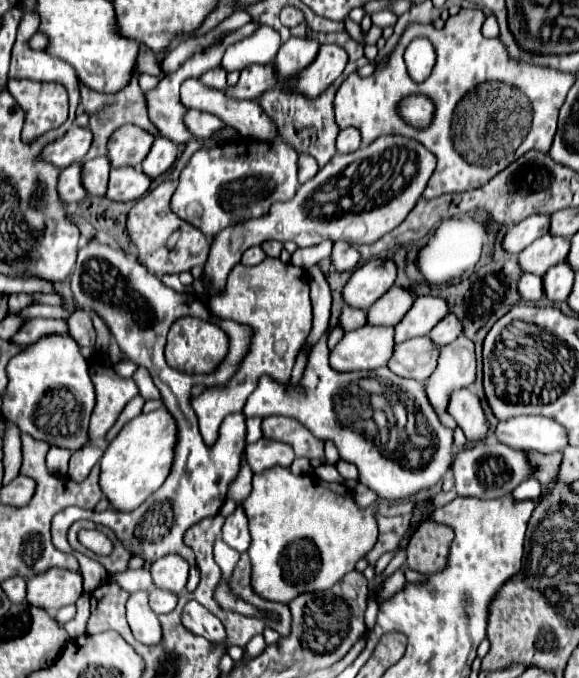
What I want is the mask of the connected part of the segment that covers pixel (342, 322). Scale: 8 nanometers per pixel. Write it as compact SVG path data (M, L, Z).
M344 307L340 313L340 319L338 319L338 325L344 331L352 331L356 327L362 327L362 325L366 325L366 311L354 309L354 307Z

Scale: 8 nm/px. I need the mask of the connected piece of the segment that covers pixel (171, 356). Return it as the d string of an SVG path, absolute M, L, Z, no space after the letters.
M180 317L172 323L166 343L166 363L178 371L192 375L208 375L214 373L228 353L230 341L228 335L212 321L204 321L198 317Z

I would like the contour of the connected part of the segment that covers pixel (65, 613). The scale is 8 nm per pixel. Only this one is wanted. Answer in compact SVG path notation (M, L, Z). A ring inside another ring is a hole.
M68 605L68 607L62 607L62 609L54 615L54 619L56 619L56 623L58 623L60 627L64 627L74 615L76 615L76 605Z

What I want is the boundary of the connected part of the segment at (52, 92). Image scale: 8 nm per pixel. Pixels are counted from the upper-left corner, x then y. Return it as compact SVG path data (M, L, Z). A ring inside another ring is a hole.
M8 79L8 91L26 113L22 139L32 141L68 119L68 93L58 83Z

